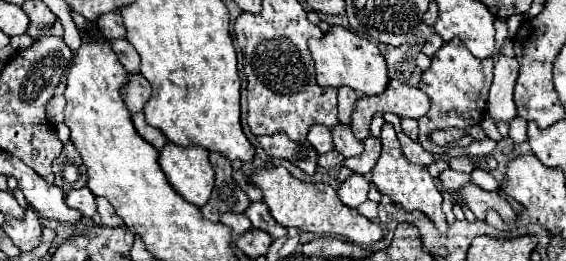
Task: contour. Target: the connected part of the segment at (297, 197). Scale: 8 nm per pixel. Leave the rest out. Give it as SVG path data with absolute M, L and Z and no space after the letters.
M284 166L262 168L250 176L250 182L262 190L264 202L268 204L272 218L286 228L300 228L306 232L332 234L332 236L352 240L356 244L370 244L370 242L376 242L382 238L380 224L370 222L358 210L344 206L336 194L336 190L326 182L304 184L298 178L294 178Z

